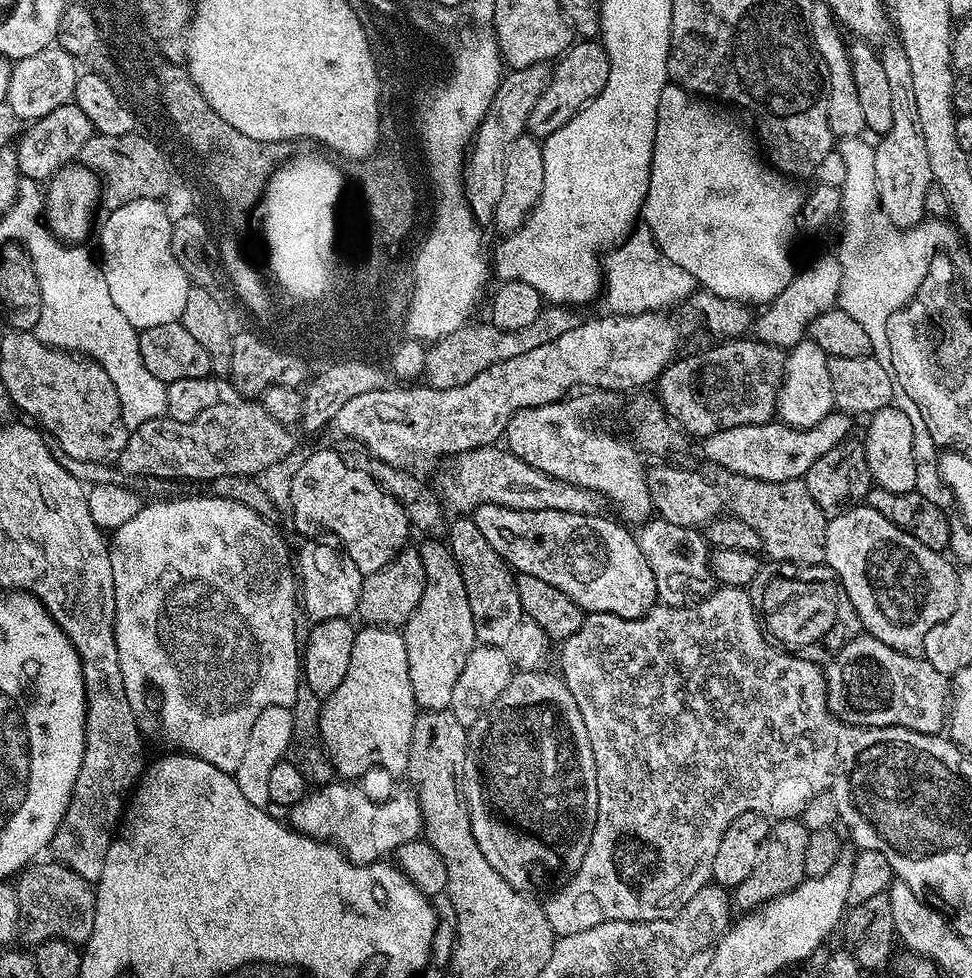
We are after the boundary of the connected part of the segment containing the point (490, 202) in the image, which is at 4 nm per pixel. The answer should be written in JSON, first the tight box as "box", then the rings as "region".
{"box":[462,64,552,225],"region":[[[535,64],[529,68],[511,69],[500,81],[488,112],[483,116],[479,130],[475,134],[462,174],[465,200],[473,213],[473,219],[479,225],[489,225],[492,221],[506,178],[507,151],[510,150],[512,143],[525,133],[530,110],[534,110],[534,102],[542,98],[551,78],[552,68],[548,64]]]}

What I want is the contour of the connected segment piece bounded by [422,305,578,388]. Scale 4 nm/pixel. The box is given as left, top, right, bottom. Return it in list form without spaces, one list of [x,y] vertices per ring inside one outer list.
[[[547,305],[542,308],[538,318],[520,331],[502,330],[495,328],[491,322],[484,324],[469,323],[450,334],[445,340],[437,340],[425,351],[424,370],[422,380],[429,388],[453,388],[470,382],[470,378],[478,378],[482,370],[490,370],[498,362],[506,362],[511,358],[518,358],[537,346],[552,342],[572,330],[578,323],[575,312],[567,305]]]

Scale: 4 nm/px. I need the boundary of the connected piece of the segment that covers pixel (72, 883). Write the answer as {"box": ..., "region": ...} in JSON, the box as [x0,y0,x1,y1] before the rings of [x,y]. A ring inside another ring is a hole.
{"box":[15,863,96,946],"region":[[[37,863],[21,871],[15,881],[20,907],[19,935],[22,940],[24,936],[25,942],[32,944],[31,946],[39,946],[45,940],[65,940],[68,944],[83,946],[94,930],[96,889],[66,865],[51,863]]]}

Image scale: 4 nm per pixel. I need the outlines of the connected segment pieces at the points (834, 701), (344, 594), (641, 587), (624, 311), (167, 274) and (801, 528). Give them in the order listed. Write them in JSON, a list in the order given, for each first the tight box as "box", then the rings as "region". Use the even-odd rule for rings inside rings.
[{"box":[824,634,950,735],"region":[[[867,634],[844,644],[824,668],[828,708],[856,728],[909,728],[937,735],[945,727],[950,707],[950,680],[920,656],[907,656]]]},{"box":[298,538,365,621],"region":[[[308,538],[300,548],[300,560],[298,556],[298,592],[302,597],[302,612],[309,616],[309,621],[326,620],[328,618],[351,617],[360,607],[360,595],[362,594],[362,582],[365,573],[354,566],[354,558],[339,543],[328,538]]]},{"box":[471,504,657,620],"region":[[[493,504],[478,506],[471,513],[486,542],[502,554],[509,568],[526,576],[542,578],[542,582],[550,582],[550,586],[558,586],[558,590],[562,590],[562,594],[566,594],[566,598],[574,601],[585,613],[605,612],[618,618],[637,620],[657,607],[654,572],[650,570],[650,562],[646,562],[646,554],[642,554],[639,539],[633,533],[631,536],[628,533],[631,531],[623,523],[606,517],[604,514],[566,514],[562,510],[510,510]]]},{"box":[602,226,697,316],"region":[[[647,226],[632,229],[627,240],[615,250],[609,251],[602,268],[602,288],[608,292],[608,304],[618,316],[637,316],[643,312],[672,310],[675,304],[689,299],[697,291],[696,279],[682,266],[670,262],[656,244]]]},{"box":[99,198,190,330],"region":[[[142,198],[111,209],[107,215],[104,229],[100,232],[99,255],[102,257],[106,287],[110,289],[110,298],[114,298],[114,306],[118,306],[126,322],[130,322],[130,326],[137,330],[177,323],[182,310],[186,310],[186,294],[190,283],[171,253],[173,219],[168,216],[165,205],[160,200]]]},{"box":[726,475,829,564],"region":[[[729,475],[728,492],[726,488],[726,500],[732,503],[731,515],[737,516],[746,526],[751,526],[753,530],[758,530],[763,551],[769,552],[773,561],[785,560],[791,564],[822,564],[826,554],[826,526],[829,517],[810,498],[810,490],[804,485],[803,479],[787,480],[779,484],[778,482],[766,482],[765,480],[755,480],[745,476]]]}]

